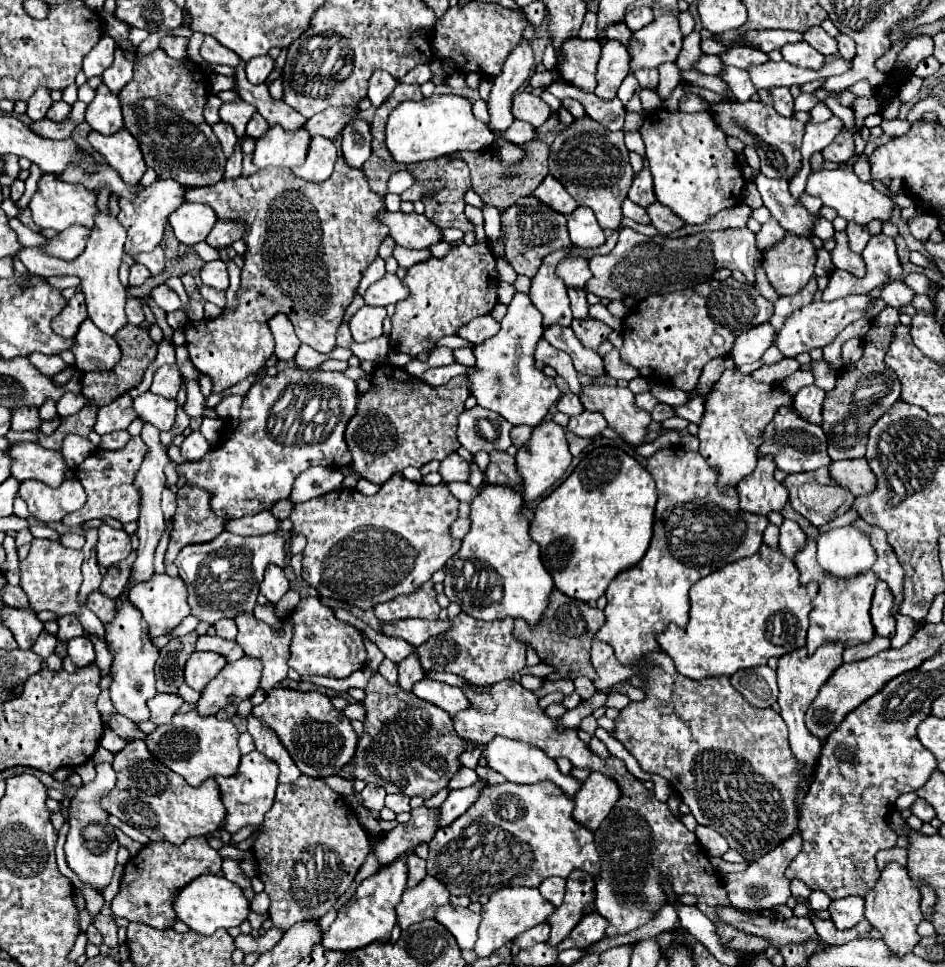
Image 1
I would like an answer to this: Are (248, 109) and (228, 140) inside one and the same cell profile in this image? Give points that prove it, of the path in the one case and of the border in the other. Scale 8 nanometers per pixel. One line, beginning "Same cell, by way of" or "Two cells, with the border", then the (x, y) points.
Two cells, with the border (221, 121), (232, 126), (232, 128), (235, 130), (236, 136), (239, 137)

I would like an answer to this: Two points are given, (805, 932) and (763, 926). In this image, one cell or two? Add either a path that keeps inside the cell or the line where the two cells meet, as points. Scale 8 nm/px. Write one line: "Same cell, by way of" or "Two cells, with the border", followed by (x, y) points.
Same cell, by way of (773, 931)

